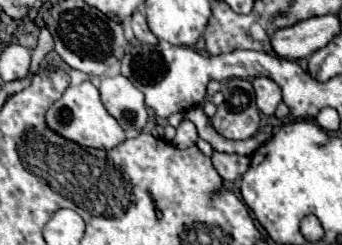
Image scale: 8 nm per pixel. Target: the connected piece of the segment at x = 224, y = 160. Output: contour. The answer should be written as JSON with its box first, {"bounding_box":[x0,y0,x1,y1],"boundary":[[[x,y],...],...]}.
{"bounding_box":[212,151,250,181],"boundary":[[[212,151],[212,165],[224,181],[238,181],[244,175],[244,171],[248,169],[248,163],[250,163],[250,159],[244,155]]]}

